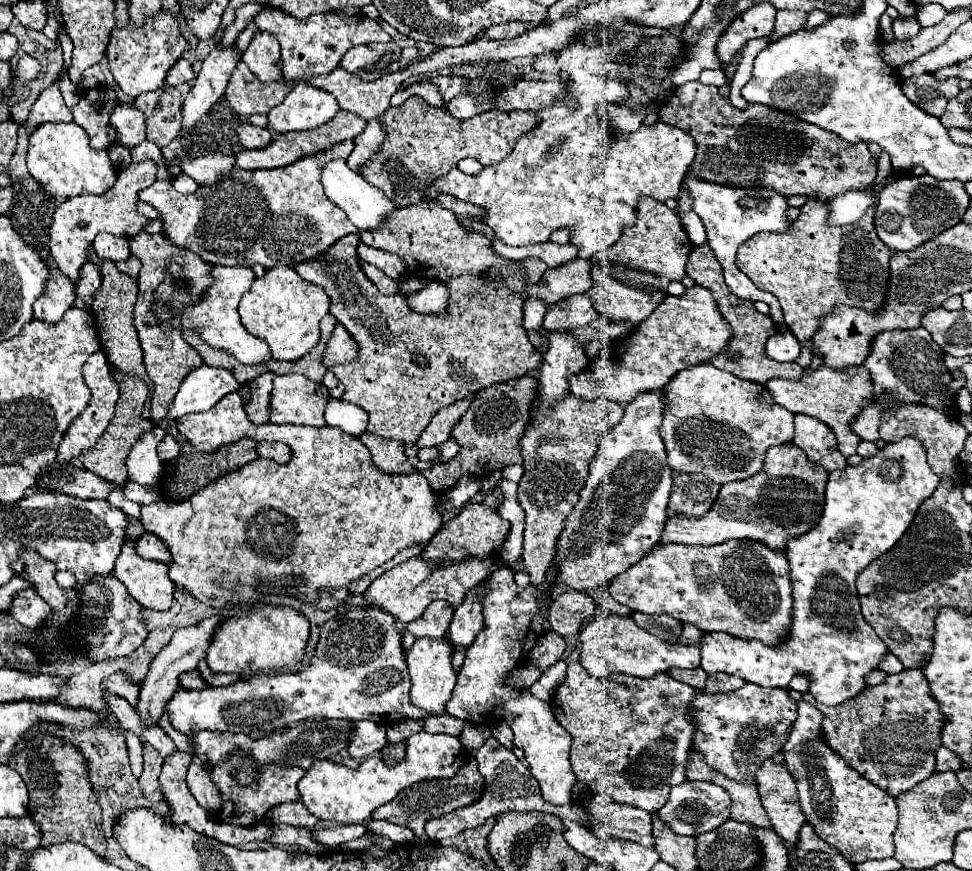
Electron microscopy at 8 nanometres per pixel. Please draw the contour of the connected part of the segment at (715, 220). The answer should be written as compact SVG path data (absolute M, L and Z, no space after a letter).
M690 174L684 180L684 184L692 192L694 210L706 226L708 244L714 250L714 256L718 258L718 262L724 268L724 278L726 278L730 292L736 294L738 298L744 298L744 300L766 302L770 306L770 318L778 324L778 328L786 328L778 300L770 292L756 288L748 280L748 276L744 272L740 272L740 268L736 266L736 252L738 252L740 244L750 240L754 234L760 234L764 230L784 232L792 226L792 220L788 218L788 210L790 210L788 198L780 196L780 192L776 192L776 190L766 190L766 188L732 188L732 186L708 184L708 182L702 182L702 180L694 180Z

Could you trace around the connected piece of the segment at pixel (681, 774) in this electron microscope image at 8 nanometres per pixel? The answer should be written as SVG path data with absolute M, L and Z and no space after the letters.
M572 662L568 664L566 680L558 686L550 706L556 714L556 720L572 736L570 762L578 782L588 784L592 792L604 792L616 802L654 814L668 802L670 788L686 782L686 762L694 732L694 726L686 718L686 706L690 700L692 686L672 680L666 672L652 678L612 674L606 680L596 680L582 668L580 662Z

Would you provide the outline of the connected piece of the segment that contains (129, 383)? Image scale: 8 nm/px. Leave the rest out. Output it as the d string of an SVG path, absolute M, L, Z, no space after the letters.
M112 370L112 376L120 384L120 398L118 398L118 404L116 404L116 414L114 414L110 426L106 428L106 432L100 436L100 440L88 452L84 452L80 456L80 460L84 462L86 470L98 474L100 478L104 478L108 482L124 484L128 480L128 472L124 472L124 456L128 456L128 448L132 448L132 444L136 444L136 436L140 436L140 432L148 432L148 428L152 428L152 422L140 418L142 404L144 404L146 394L148 394L148 388L146 388L144 380L124 376L116 370Z

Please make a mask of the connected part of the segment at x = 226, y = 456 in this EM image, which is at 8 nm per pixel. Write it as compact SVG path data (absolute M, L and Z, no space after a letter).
M174 422L168 426L168 432L166 434L174 436L174 440L182 448L180 450L180 456L170 462L172 466L166 466L164 468L164 474L162 474L162 480L160 480L160 492L162 492L162 496L166 500L172 500L172 502L184 502L184 500L188 500L194 492L198 492L200 488L206 488L208 482L214 482L220 476L224 476L228 472L234 472L234 470L242 468L244 464L248 464L248 462L252 462L252 460L258 458L256 448L254 448L256 442L254 440L248 440L248 438L242 438L242 440L232 442L232 444L226 444L218 452L214 452L214 454L202 454L202 452L196 452L186 442L186 438L182 438L182 434L176 430L176 424Z

